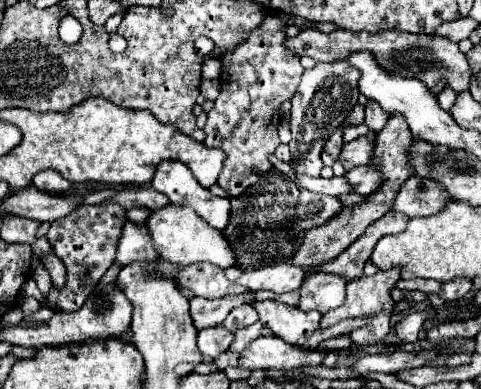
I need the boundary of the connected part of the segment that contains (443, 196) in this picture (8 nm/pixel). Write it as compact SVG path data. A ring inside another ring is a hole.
M412 175L400 187L390 211L408 217L426 217L438 213L446 203L448 193L442 187L438 187L438 183Z

